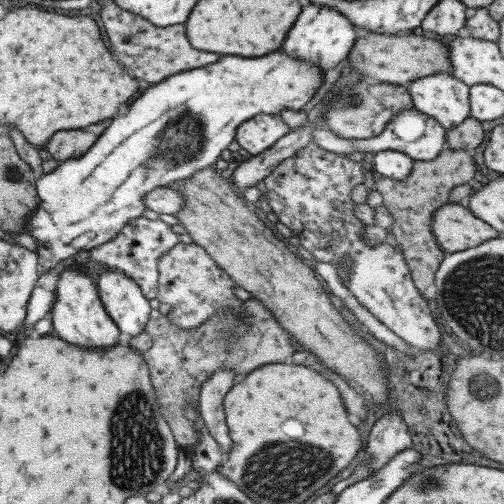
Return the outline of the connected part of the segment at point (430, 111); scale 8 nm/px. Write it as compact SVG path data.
M430 74L406 86L414 108L434 118L444 129L460 126L470 117L470 87L454 75Z

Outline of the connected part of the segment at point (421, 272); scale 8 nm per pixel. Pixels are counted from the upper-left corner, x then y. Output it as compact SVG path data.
M446 147L434 160L413 161L413 169L404 180L383 176L375 182L376 190L383 196L383 205L394 218L392 230L396 246L403 251L414 284L422 295L428 286L435 284L436 271L448 255L432 232L433 214L449 202L453 188L473 180L476 173L474 164L471 152Z

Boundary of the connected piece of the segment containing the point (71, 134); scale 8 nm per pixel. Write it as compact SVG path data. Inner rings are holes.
M62 130L60 134L55 134L51 138L51 141L45 147L45 152L48 157L61 162L71 158L82 158L92 150L99 138L98 132Z

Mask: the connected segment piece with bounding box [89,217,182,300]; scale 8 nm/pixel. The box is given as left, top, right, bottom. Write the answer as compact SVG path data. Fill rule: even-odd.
M140 217L130 221L118 238L90 250L89 254L94 262L102 263L108 269L120 269L131 276L140 283L147 297L154 300L154 298L159 298L162 278L159 264L163 261L164 256L180 243L182 243L180 234L174 232L170 224L166 224L160 219L150 220L150 218Z

